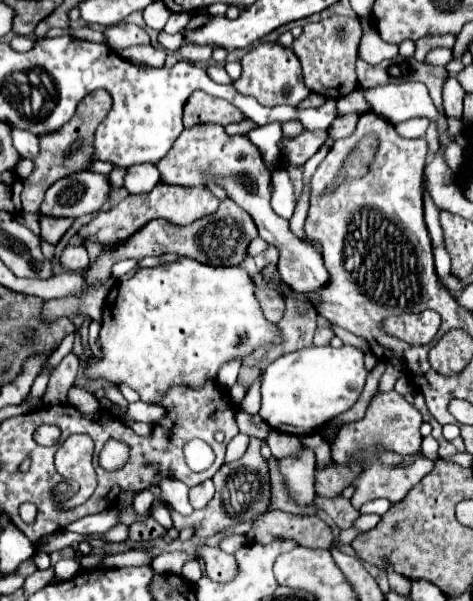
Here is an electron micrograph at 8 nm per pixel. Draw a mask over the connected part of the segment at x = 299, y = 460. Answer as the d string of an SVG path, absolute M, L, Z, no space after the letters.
M304 448L302 452L280 460L280 472L286 478L288 490L300 504L310 504L314 500L314 468L316 458L310 448Z

